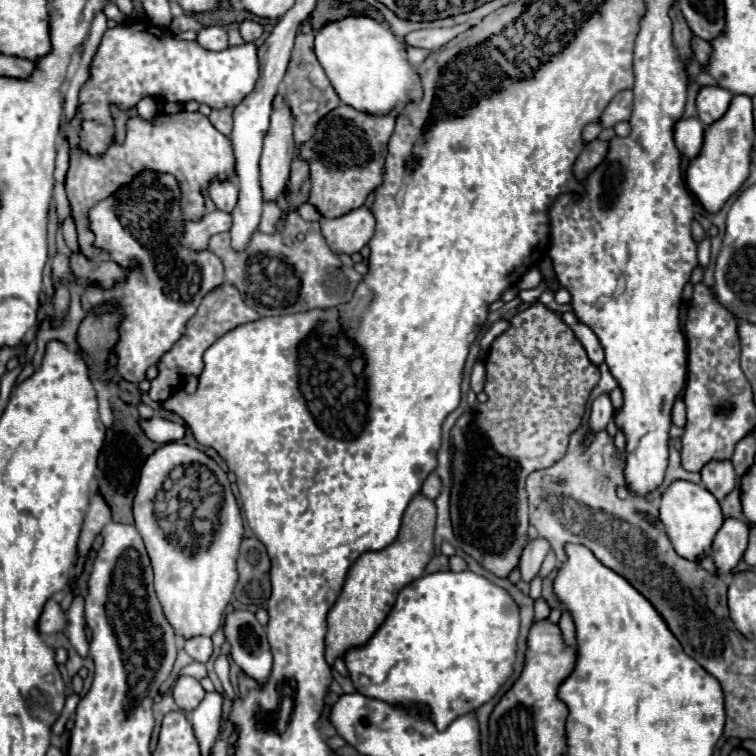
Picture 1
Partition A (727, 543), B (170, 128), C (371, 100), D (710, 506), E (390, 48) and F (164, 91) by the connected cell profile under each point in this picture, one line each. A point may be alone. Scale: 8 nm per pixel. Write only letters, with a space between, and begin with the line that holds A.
A
B
C E
D
F

